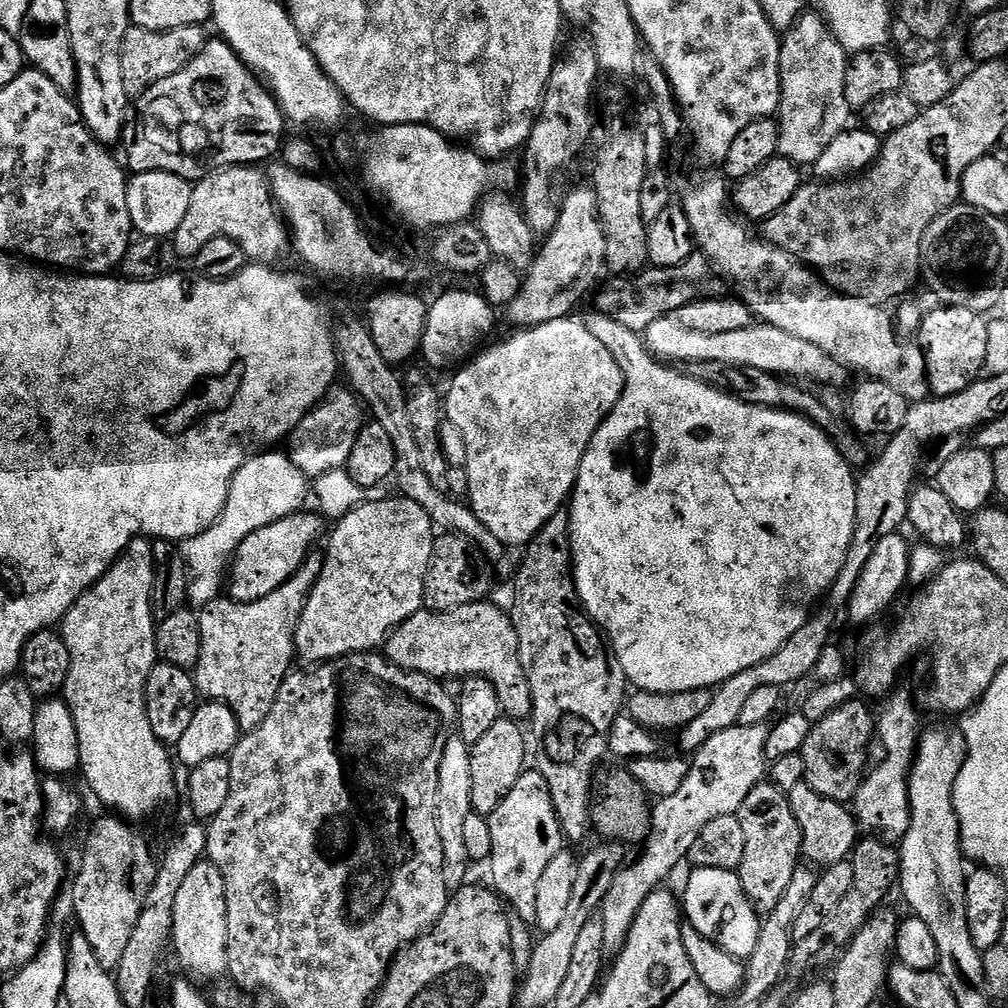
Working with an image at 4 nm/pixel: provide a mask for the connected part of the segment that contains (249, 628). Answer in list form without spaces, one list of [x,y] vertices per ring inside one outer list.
[[[316,550],[309,552],[299,570],[274,594],[249,604],[217,598],[199,613],[202,649],[194,669],[195,689],[203,699],[227,704],[243,733],[254,731],[266,720],[282,682],[293,669],[296,627],[324,565],[324,556],[318,553]]]

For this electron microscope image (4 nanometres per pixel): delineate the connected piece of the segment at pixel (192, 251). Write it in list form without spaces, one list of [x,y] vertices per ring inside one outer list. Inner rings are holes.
[[[256,166],[225,168],[205,180],[195,181],[190,210],[182,218],[174,237],[177,257],[195,258],[210,241],[218,236],[230,238],[244,252],[249,261],[275,265],[275,260],[290,252],[290,229],[272,195],[267,175]],[[176,243],[176,244],[175,244]]]

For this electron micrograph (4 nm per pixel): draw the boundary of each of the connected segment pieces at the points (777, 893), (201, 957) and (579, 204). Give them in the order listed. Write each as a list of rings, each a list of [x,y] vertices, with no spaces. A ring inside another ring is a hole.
[[[761,782],[746,794],[738,819],[744,831],[744,853],[738,869],[742,890],[757,913],[767,914],[778,906],[801,863],[800,827],[790,810],[787,795],[771,782]]]
[[[203,860],[196,864],[178,890],[170,944],[181,966],[187,971],[185,973],[195,979],[216,980],[227,971],[228,911],[225,906],[225,882],[221,872],[211,861]]]
[[[588,184],[576,187],[568,196],[566,194],[563,197],[559,209],[559,220],[555,224],[554,231],[545,237],[532,267],[525,275],[519,295],[506,310],[506,315],[514,324],[512,326],[517,329],[523,330],[571,315],[586,292],[595,284],[600,272],[605,269],[605,238],[597,212],[595,188]]]

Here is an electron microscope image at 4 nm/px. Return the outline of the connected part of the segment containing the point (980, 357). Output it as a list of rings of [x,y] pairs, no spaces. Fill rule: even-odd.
[[[936,306],[921,319],[918,343],[928,375],[928,391],[933,397],[957,396],[966,386],[981,379],[986,362],[988,320],[981,313],[965,308]]]

